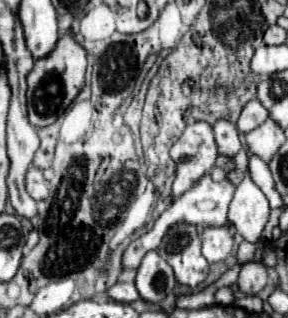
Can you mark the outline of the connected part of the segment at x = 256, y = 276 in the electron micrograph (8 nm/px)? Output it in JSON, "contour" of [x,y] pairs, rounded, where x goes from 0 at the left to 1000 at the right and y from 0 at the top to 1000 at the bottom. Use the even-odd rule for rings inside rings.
{"contour":[[[872,821],[837,840],[823,896],[837,915],[851,915],[865,928],[892,928],[927,896],[927,871],[934,871],[927,846],[899,821]]]}

